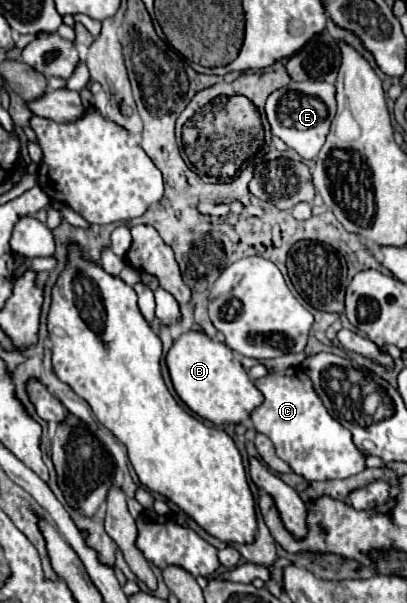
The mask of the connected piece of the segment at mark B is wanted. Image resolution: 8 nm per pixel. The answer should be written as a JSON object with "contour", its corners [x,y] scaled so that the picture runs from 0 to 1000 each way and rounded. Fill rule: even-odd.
{"contour":[[[501,549],[447,552],[423,569],[423,579],[408,589],[408,605],[437,658],[482,688],[521,698],[526,705],[590,701],[644,668],[639,648],[609,629],[570,579],[560,579],[550,569],[521,566]]]}

